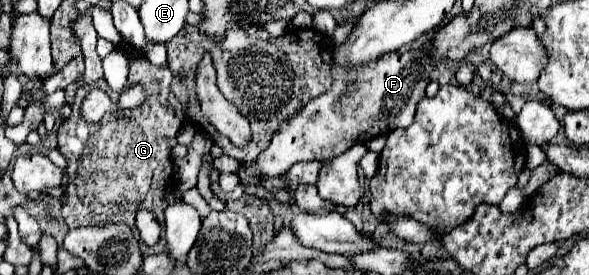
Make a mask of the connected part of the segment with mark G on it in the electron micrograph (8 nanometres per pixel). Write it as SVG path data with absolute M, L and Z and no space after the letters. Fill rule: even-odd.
M133 57L130 58L128 86L140 83L148 88L148 98L140 108L112 112L106 114L98 124L85 126L79 108L92 88L84 85L79 88L84 90L77 90L75 94L70 118L63 121L57 132L58 148L67 159L65 172L68 174L68 192L62 198L62 218L66 220L70 230L80 226L106 224L128 224L130 228L134 228L134 216L142 208L154 212L160 224L165 223L166 202L162 200L160 188L162 184L168 184L172 176L172 170L168 170L164 162L172 160L166 138L178 134L178 128L182 128L180 120L186 120L186 114L176 96L172 94L171 82L176 74L168 69L169 65L158 67L150 64L147 59L134 59L133 62L131 59ZM106 144L108 148L104 148ZM106 150L110 150L110 156ZM118 176L124 176L122 182L128 184L130 192L118 192ZM70 186L76 188L76 196L70 196Z

